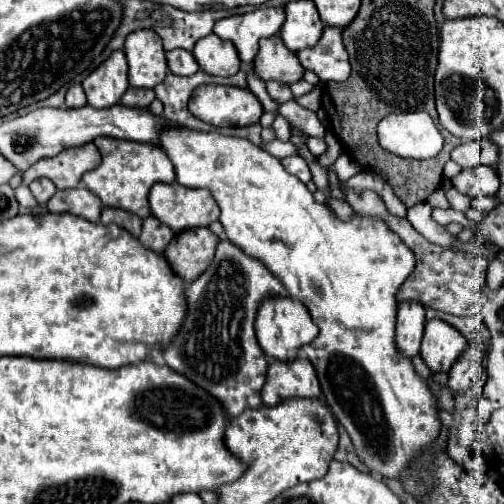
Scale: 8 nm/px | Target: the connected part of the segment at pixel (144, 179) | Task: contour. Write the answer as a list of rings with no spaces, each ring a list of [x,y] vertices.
[[[109,137],[95,139],[93,143],[101,151],[103,161],[97,169],[87,171],[83,175],[83,185],[89,187],[89,191],[93,191],[103,205],[121,207],[125,211],[133,211],[141,219],[147,219],[151,215],[147,201],[151,185],[159,181],[171,183],[175,179],[175,169],[167,153],[157,151],[157,147],[145,147],[145,143],[129,143],[123,139],[109,139]]]

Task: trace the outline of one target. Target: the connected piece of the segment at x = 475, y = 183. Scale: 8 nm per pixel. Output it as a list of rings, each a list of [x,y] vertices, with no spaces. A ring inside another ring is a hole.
[[[477,165],[471,169],[463,169],[459,175],[453,177],[453,187],[473,199],[487,197],[489,193],[497,193],[501,181],[493,167],[489,165]]]

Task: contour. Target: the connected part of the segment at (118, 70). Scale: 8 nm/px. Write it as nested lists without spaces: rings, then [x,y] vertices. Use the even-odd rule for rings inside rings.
[[[115,51],[101,67],[97,67],[83,81],[87,101],[91,107],[97,109],[113,107],[127,87],[127,61],[123,51]]]

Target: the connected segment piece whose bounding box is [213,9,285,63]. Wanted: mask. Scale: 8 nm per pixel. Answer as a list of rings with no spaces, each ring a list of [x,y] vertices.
[[[257,9],[245,15],[233,15],[215,23],[213,33],[235,45],[243,63],[253,63],[259,51],[259,39],[279,33],[285,21],[283,9]]]

